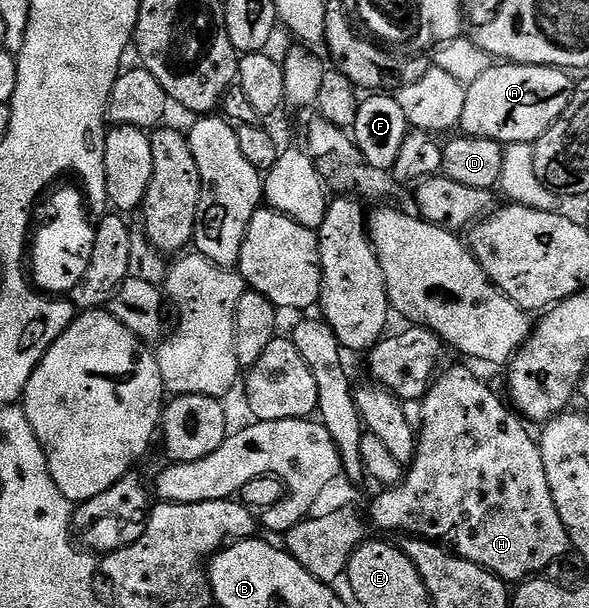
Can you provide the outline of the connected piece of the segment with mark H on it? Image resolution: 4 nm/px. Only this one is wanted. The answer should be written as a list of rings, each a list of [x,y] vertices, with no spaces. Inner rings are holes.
[[[446,367],[444,371],[440,373],[434,379],[433,383],[429,386],[429,391],[426,392],[424,400],[420,401],[421,406],[421,427],[419,429],[419,435],[417,438],[417,453],[413,455],[413,462],[412,464],[408,465],[407,471],[401,477],[401,483],[395,484],[389,487],[386,487],[384,490],[381,490],[381,493],[378,494],[377,497],[373,500],[373,505],[369,508],[369,516],[368,519],[371,521],[373,519],[373,524],[377,528],[382,528],[383,531],[389,532],[397,532],[396,534],[416,534],[418,537],[422,537],[428,541],[432,542],[440,542],[442,545],[448,546],[457,556],[471,561],[471,563],[477,564],[479,567],[485,568],[489,572],[493,572],[494,575],[498,576],[499,579],[512,582],[512,580],[517,580],[516,582],[524,582],[534,574],[545,574],[545,572],[549,568],[549,560],[561,560],[564,558],[568,552],[571,552],[571,545],[569,543],[569,535],[567,534],[567,530],[563,526],[563,522],[559,518],[559,512],[555,510],[555,502],[551,498],[551,488],[547,486],[547,478],[545,477],[545,471],[543,470],[543,458],[541,457],[541,445],[535,439],[534,433],[533,436],[531,433],[528,432],[525,427],[527,427],[526,421],[522,419],[520,415],[504,399],[503,401],[500,400],[499,397],[496,396],[495,393],[492,392],[491,389],[488,388],[487,385],[484,384],[483,381],[480,380],[477,376],[472,376],[471,373],[468,372],[465,368],[449,368]]]

